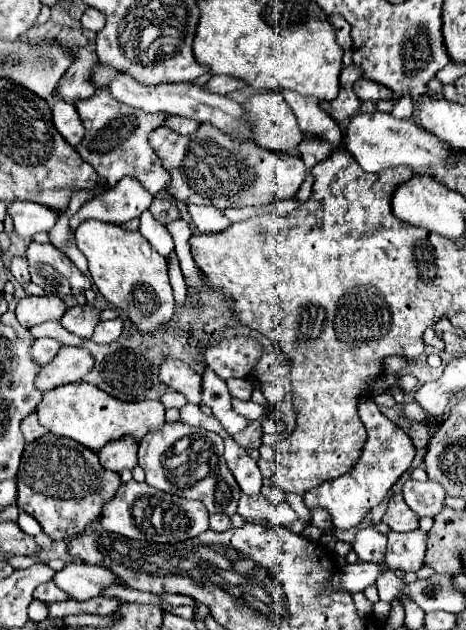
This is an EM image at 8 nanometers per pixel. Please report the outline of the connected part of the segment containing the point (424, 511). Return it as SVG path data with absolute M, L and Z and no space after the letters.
M406 481L402 487L402 495L406 499L406 505L418 515L418 517L434 517L444 509L444 497L446 491L440 487L440 483L434 481Z

